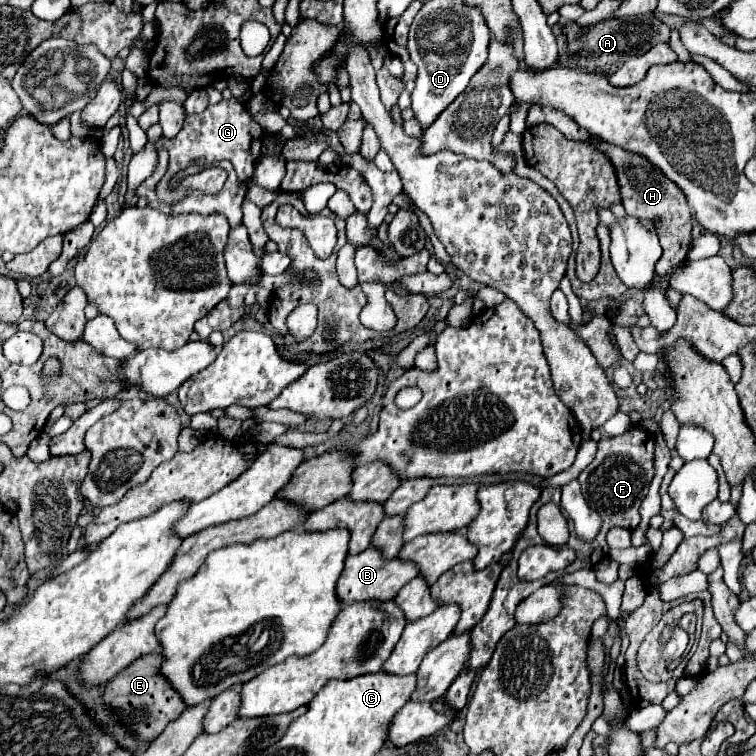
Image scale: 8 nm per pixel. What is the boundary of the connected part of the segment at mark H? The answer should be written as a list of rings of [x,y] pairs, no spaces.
[[[593,136],[601,150],[611,158],[615,170],[617,170],[617,178],[619,178],[619,186],[621,186],[621,198],[623,198],[623,206],[627,212],[635,212],[635,216],[645,218],[645,220],[659,220],[659,240],[663,246],[663,256],[659,260],[659,264],[665,264],[665,276],[673,272],[675,266],[681,264],[681,260],[687,256],[687,250],[691,246],[691,208],[685,202],[685,196],[681,194],[681,190],[667,180],[653,164],[649,164],[643,156],[625,152],[623,148],[617,148],[613,144],[607,144],[603,140],[599,140],[597,136]]]

